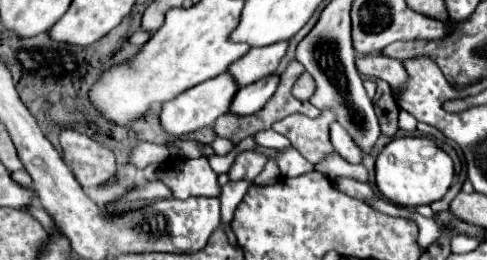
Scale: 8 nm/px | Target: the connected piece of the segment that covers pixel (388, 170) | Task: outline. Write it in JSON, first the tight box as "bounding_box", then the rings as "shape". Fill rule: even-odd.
{"bounding_box":[376,136,454,206],"shape":[[[402,136],[394,138],[376,160],[376,186],[380,194],[398,206],[430,205],[440,200],[454,180],[452,158],[426,136]]]}

